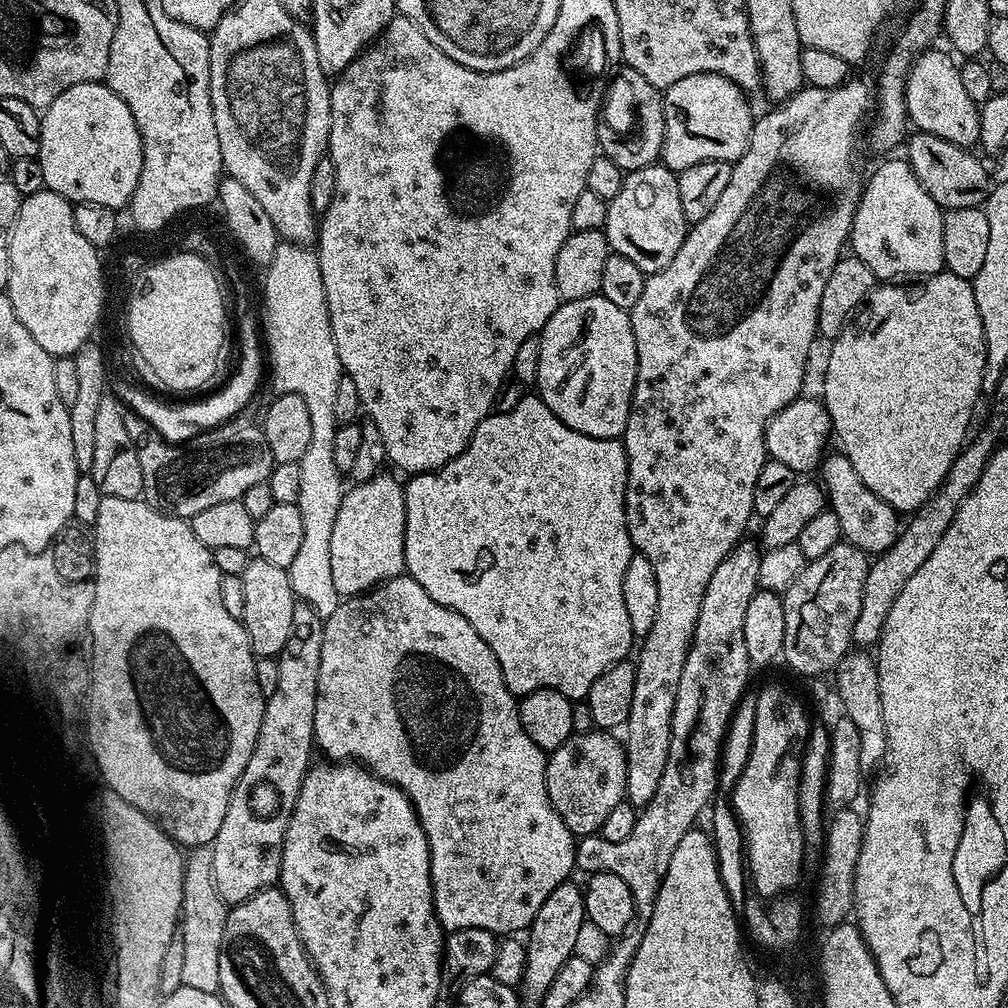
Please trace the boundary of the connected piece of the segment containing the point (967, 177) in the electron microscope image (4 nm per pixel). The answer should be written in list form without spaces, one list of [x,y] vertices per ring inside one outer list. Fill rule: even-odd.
[[[916,130],[907,137],[907,148],[908,165],[914,170],[918,182],[922,182],[922,190],[926,190],[926,194],[938,202],[940,209],[978,208],[987,201],[990,191],[989,169],[984,169],[983,162],[965,145],[946,142],[946,138]]]

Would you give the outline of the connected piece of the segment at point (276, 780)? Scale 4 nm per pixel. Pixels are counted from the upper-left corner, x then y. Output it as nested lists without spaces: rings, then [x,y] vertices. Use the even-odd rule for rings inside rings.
[[[297,602],[294,606],[294,630],[290,642],[280,651],[280,678],[278,694],[267,701],[264,710],[264,725],[260,731],[260,741],[244,771],[243,787],[252,788],[244,797],[233,799],[222,830],[216,835],[216,868],[214,879],[216,889],[229,905],[235,906],[273,887],[280,879],[280,863],[284,854],[284,841],[288,834],[288,823],[296,809],[304,776],[313,763],[314,753],[314,710],[318,694],[318,666],[322,666],[322,642],[324,641],[325,617],[320,616],[309,604]]]

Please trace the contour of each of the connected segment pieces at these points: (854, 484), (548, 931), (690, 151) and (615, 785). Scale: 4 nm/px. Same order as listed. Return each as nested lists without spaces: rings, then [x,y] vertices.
[[[825,455],[818,469],[818,476],[821,476],[819,479],[822,481],[822,487],[826,493],[827,507],[838,518],[841,537],[866,554],[885,552],[900,536],[901,517],[860,481],[858,474],[854,474],[854,466],[850,466],[850,462],[844,455],[835,455]]]
[[[565,882],[557,886],[554,894],[542,902],[542,910],[534,918],[531,928],[527,929],[528,957],[524,960],[524,992],[523,995],[536,1002],[543,1001],[550,982],[558,978],[558,970],[566,966],[566,962],[576,951],[578,930],[586,923],[584,914],[584,890],[578,883]]]
[[[713,72],[706,74],[690,74],[690,78],[682,78],[682,82],[674,82],[674,86],[663,89],[664,97],[664,150],[662,163],[671,172],[679,174],[698,162],[707,160],[727,160],[735,162],[748,148],[750,134],[754,123],[752,108],[748,105],[749,97],[730,78],[719,76]]]
[[[597,730],[581,736],[573,735],[548,756],[546,790],[554,810],[566,822],[573,836],[595,836],[614,806],[626,800],[626,754],[615,735]]]

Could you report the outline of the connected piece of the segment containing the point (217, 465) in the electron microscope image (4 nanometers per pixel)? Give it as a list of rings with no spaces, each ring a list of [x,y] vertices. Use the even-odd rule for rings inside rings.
[[[240,414],[235,419],[230,419],[216,428],[210,428],[196,434],[191,441],[183,443],[172,443],[165,440],[163,436],[137,415],[129,415],[126,422],[126,430],[130,430],[130,438],[136,444],[136,449],[142,462],[144,479],[156,491],[156,496],[161,500],[159,503],[171,515],[181,518],[191,518],[202,514],[202,510],[209,506],[218,506],[218,502],[230,502],[231,500],[243,500],[244,495],[252,486],[267,484],[272,477],[274,461],[272,451],[266,442],[266,434],[259,423],[251,424],[247,415]]]

